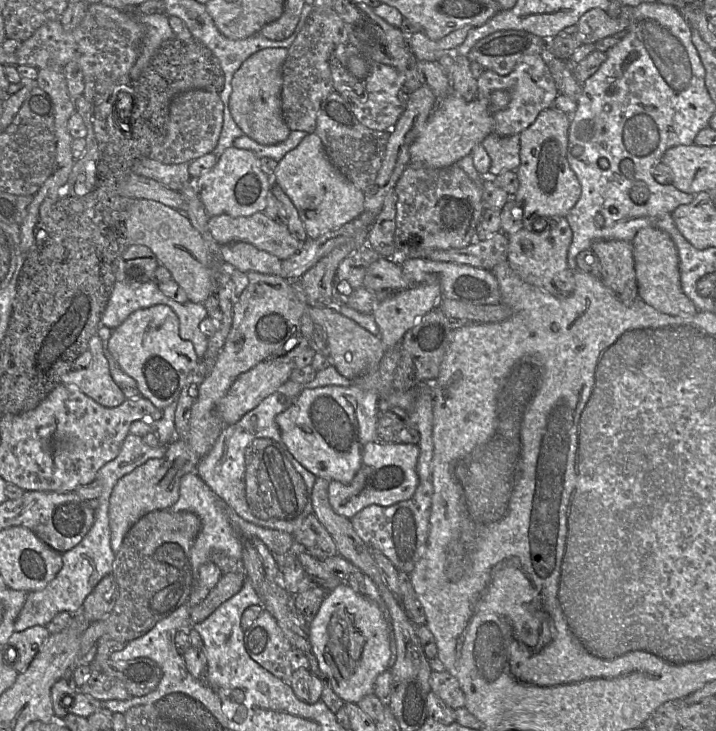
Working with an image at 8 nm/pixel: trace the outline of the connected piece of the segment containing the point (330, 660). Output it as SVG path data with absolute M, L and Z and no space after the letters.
M342 582L323 600L315 618L309 624L309 640L320 671L328 679L335 694L345 703L358 705L366 695L374 694L376 678L389 669L391 658L389 626L378 605L355 592Z

